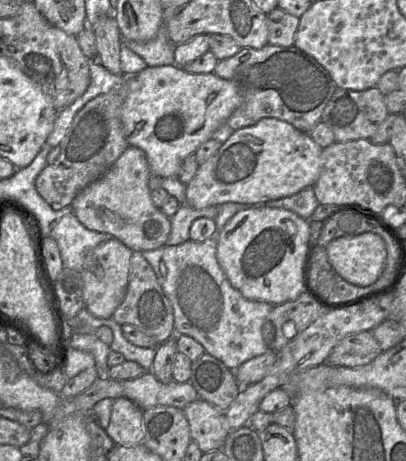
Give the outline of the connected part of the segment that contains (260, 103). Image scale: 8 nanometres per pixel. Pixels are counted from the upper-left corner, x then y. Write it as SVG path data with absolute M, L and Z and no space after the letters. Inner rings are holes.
M268 43L260 49L241 48L232 57L218 61L213 73L222 79L235 82L242 96L241 105L226 121L226 124L234 130L254 125L263 118L277 118L288 122L300 131L309 133L321 121L324 108L338 89L326 69L294 44L283 47Z

